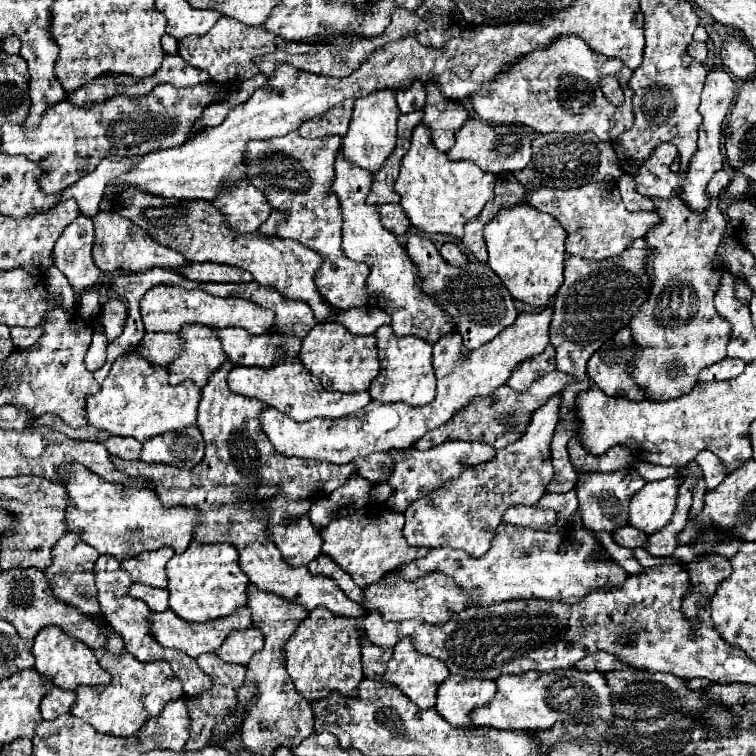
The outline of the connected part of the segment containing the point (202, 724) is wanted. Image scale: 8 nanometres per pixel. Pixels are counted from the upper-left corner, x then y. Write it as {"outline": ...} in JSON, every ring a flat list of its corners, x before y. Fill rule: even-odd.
{"outline":[[203,653,201,657,197,657,197,663,199,663,199,669,211,677,213,685,211,685,211,691,205,691,203,695,187,697,187,709,191,715,191,739,187,741,187,747,183,747,185,751,199,751,209,743,209,739,213,735,213,727,217,723,221,723,225,719,225,715,229,715,231,707,237,701,237,691,245,681,245,667,243,665,225,663,215,653]]}

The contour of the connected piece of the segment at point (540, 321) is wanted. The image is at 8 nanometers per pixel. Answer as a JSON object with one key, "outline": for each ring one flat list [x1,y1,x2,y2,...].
{"outline":[[553,299,549,303,549,307,543,311,543,313,519,313,517,321,503,329,491,343,485,343,483,347,479,347,477,351,471,351,467,359,461,361,461,335,459,333,451,333,451,335,445,335,443,339,439,339,435,345,433,345,433,369,435,369,435,375,437,375,437,397,435,401,431,401,429,405,425,407,411,407,411,405,405,405,405,403,379,403,379,401,371,401,367,407,363,407,363,411,357,411,355,415,347,415,347,417,338,419,324,419,315,418,311,421,303,421,303,423,297,423,293,421,291,417,283,415,281,411,269,407,265,409,259,419,261,419,261,425,263,425,263,431,267,433,269,441,273,443,273,447,281,453,281,455,287,455,287,457,299,457,299,459,317,459,317,461,327,461,327,463,349,463,353,461,355,457,367,457,371,453,377,453,377,451,391,451,391,449,409,449,413,447,413,443,417,439,421,439,427,431,435,429,435,427,441,427,443,423,447,423,455,411,463,409,475,395,479,397,487,397,491,395,497,387,501,387,511,371,523,363,525,359,531,359,533,355,541,353,545,349,545,345,549,343,549,323,551,323,551,307,553,307]]}

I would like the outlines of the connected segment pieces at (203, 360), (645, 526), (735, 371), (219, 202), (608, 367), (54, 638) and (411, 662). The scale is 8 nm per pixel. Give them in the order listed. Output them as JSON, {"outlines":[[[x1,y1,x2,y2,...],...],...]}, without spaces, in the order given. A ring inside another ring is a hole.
{"outlines":[[[187,325,177,333,185,345,181,355,169,363,169,383,179,385,185,379,195,381,197,387,205,387,211,373,215,373,227,355,215,335,215,329,207,325]],[[673,477,647,483,643,491,637,491,631,497,629,525,647,535,663,529,675,511,677,487,679,481]],[[721,359,715,365,703,369,699,373,699,381,725,381,725,379,733,379,737,375,741,375,745,369,745,363,739,359]],[[249,181,235,183,235,187,227,187,219,199,213,199,215,209,223,215,229,227,239,233,253,233,261,223,267,221,271,207,263,193,255,189]],[[625,327,593,353,587,363,587,375,605,395,641,401,643,391,639,391,635,381,627,375,627,361,633,355,635,347,631,331,629,327]],[[45,627,37,633,37,637,33,639,33,657,35,671,39,671,39,675,45,675,45,679,51,679,53,685,67,691,75,691,79,685,107,685,111,679,111,675,99,667,91,647,77,639,69,639,69,635,65,635,65,631,57,627]],[[401,639,395,647,393,647,393,657,387,663,387,669,383,671,383,679,385,683,391,683,395,687,399,687,403,691,403,695,407,695,421,711,425,709,433,709,435,707,435,699,437,699,437,687,441,685,441,681,449,675,447,667,429,655,421,655,413,649,411,639]]]}

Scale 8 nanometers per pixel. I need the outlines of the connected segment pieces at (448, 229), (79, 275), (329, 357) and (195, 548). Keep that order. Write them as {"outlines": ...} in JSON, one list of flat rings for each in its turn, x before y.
{"outlines":[[[419,123,411,137,411,149,401,161,401,173,395,181,395,191,401,195,399,205,407,213,411,225,421,233,445,233,457,239,463,237,463,225,475,219,487,201,493,199,495,177,481,171,471,161,449,161,431,145,429,131]],[[81,215,63,231,53,251,55,267,59,267,59,271,71,281,73,291,77,293,93,287,97,277,101,275,101,271,93,263,91,249,93,223,89,217]],[[321,323,317,325,303,341,299,359,303,361,305,369,319,377,327,391,341,391,341,393,355,393,367,391,371,381,379,373,379,357,375,347,375,337,359,337,345,331,339,323]],[[193,543,185,553,175,555,167,563,167,591,169,591,169,609,181,619,193,623,205,623,213,619,221,619,231,615,235,609,247,603,247,587,249,579,239,569,237,549,227,543,203,545]]]}

